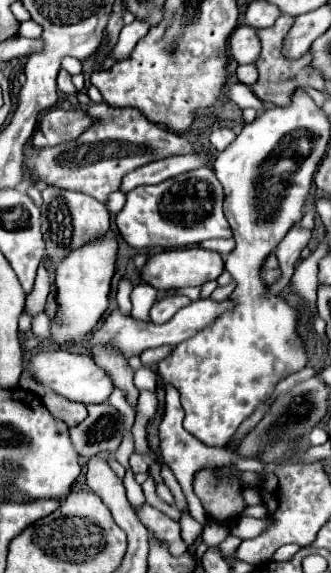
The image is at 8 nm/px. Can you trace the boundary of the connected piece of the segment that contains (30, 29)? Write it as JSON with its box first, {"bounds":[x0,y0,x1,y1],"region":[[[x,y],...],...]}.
{"bounds":[21,20,43,38],"region":[[[27,20],[21,24],[21,36],[27,36],[27,38],[39,38],[43,32],[43,28],[35,22],[35,20]]]}

